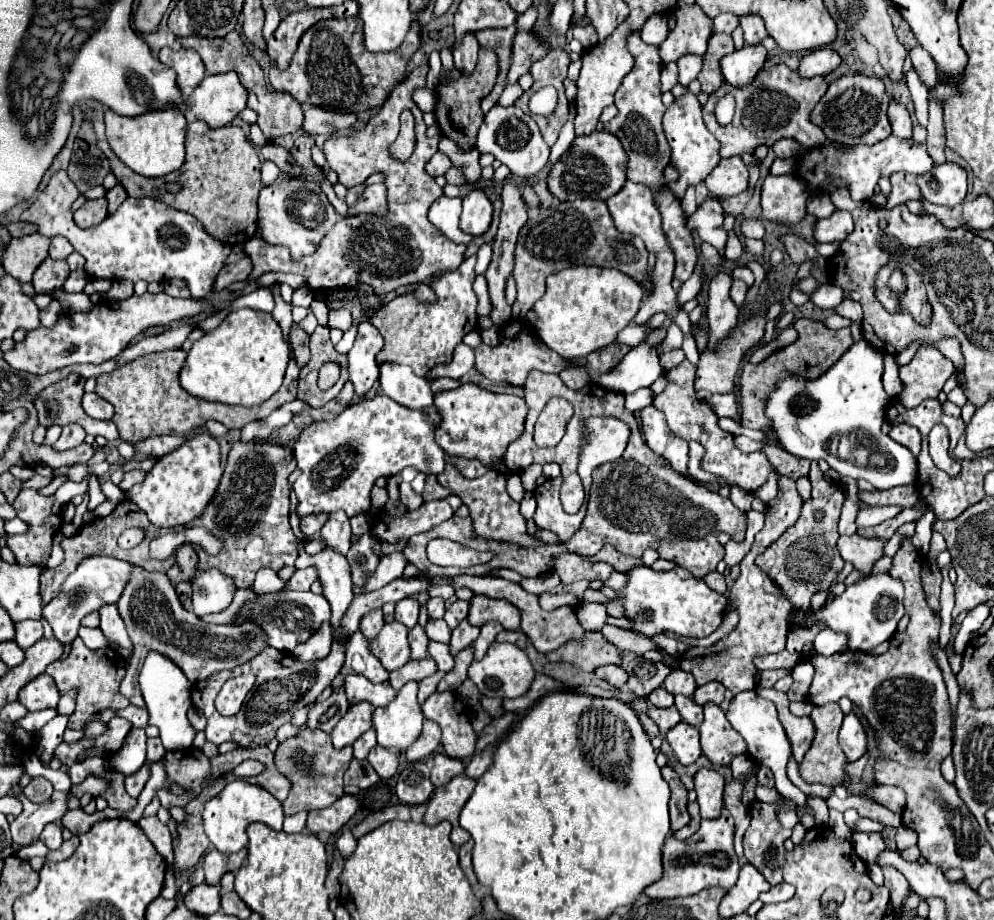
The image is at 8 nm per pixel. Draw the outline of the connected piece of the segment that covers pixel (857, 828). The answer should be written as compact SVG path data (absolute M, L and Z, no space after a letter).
M862 818L854 824L852 832L882 832L884 830L884 824L880 822L874 822L874 820L868 820L868 818Z

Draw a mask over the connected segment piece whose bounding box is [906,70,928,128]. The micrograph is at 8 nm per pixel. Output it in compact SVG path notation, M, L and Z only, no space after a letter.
M910 70L906 76L908 76L908 88L910 88L910 94L912 94L912 100L914 100L918 124L922 128L926 128L926 122L928 122L928 90L920 82L920 78L914 70Z

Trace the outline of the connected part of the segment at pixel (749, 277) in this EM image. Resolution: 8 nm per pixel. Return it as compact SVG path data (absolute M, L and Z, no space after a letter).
M737 266L732 271L732 277L743 280L748 287L752 287L755 278L752 271L747 266Z

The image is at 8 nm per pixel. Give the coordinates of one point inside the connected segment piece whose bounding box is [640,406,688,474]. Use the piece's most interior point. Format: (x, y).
(661, 440)

